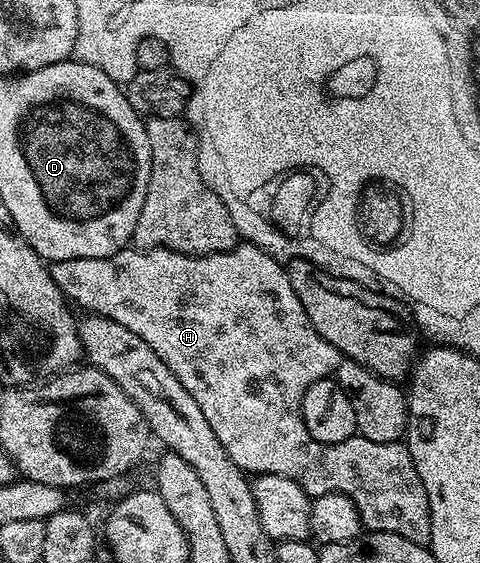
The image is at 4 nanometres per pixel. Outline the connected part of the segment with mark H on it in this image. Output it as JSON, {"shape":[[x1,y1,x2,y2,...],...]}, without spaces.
{"shape":[[238,243,225,253,197,255,179,253,173,249,139,250,135,247,125,247,109,257,54,261,51,262,50,268,54,283,63,291,65,298,73,306,81,305,84,311,89,314,114,319,114,323,122,323,122,327,134,331,134,335,146,339,146,343,150,343,150,347,154,347,158,359,162,359,162,363,166,363,166,367,170,367,170,371,174,371,178,383,182,383,182,387,186,387,186,391,190,391,190,395,194,395,194,403,198,403,198,407,202,407,202,415,206,415,206,423,210,423,214,435,218,435,218,443,222,443,222,447,226,447,226,455,230,455,230,459,234,459,234,463,238,463,238,467,245,473,249,475,269,473,270,475,289,477,297,481,311,498,321,497,327,493,341,493,356,504,361,526,367,532,402,535,419,545,428,545,431,542,432,512,430,511,430,503,426,495,426,487,422,487,422,479,414,467,414,459,410,455,407,444,400,441,374,443,370,439,357,435,337,445,324,445,310,435,302,415,302,403,306,391,323,377,332,377,342,358,339,351,330,343,326,343,326,339,322,339,322,335,318,335,318,331,314,329,314,324,310,323,306,308,302,307,302,300,291,287,287,268,275,257,270,256,265,249,260,249,251,243]]}

